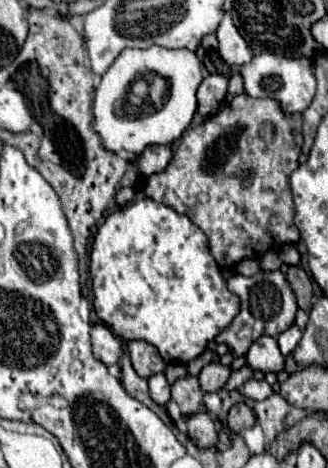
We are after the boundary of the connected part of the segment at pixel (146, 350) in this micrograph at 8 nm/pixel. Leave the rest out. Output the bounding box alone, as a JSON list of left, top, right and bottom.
[127,340,165,378]

